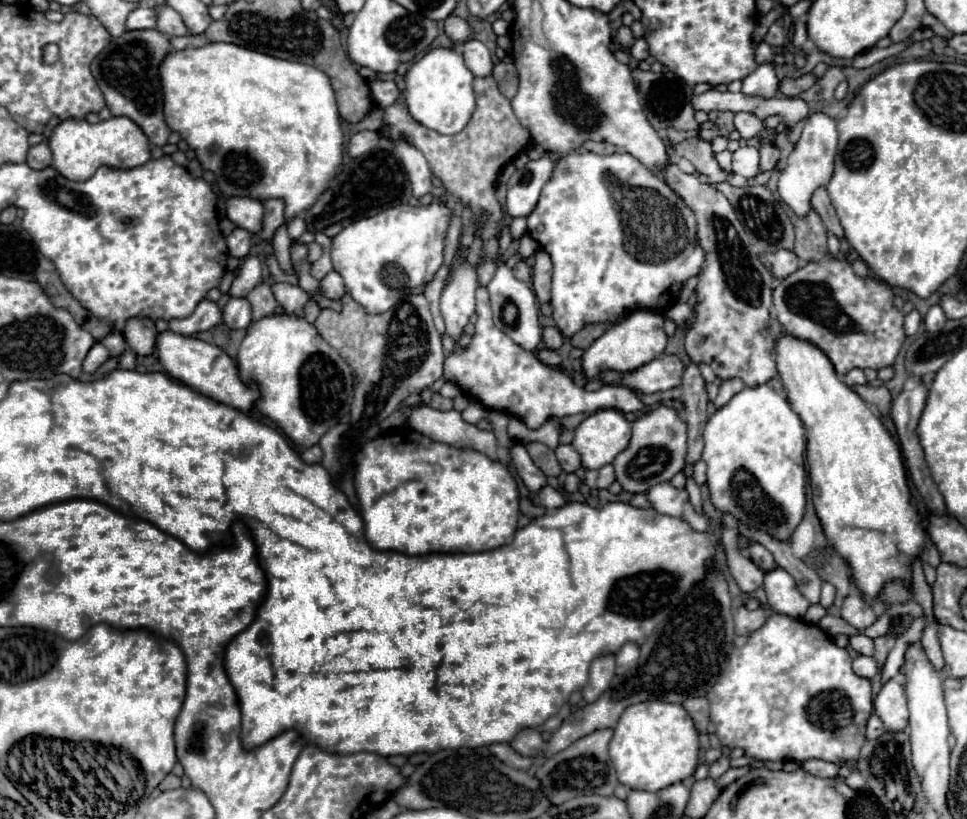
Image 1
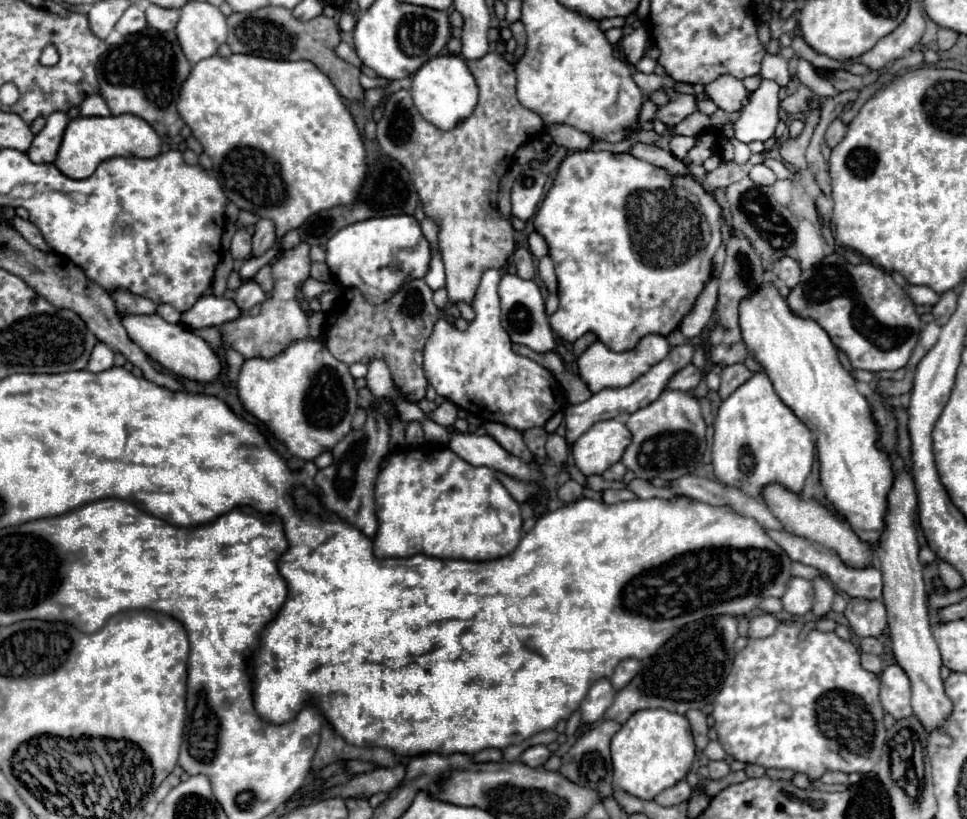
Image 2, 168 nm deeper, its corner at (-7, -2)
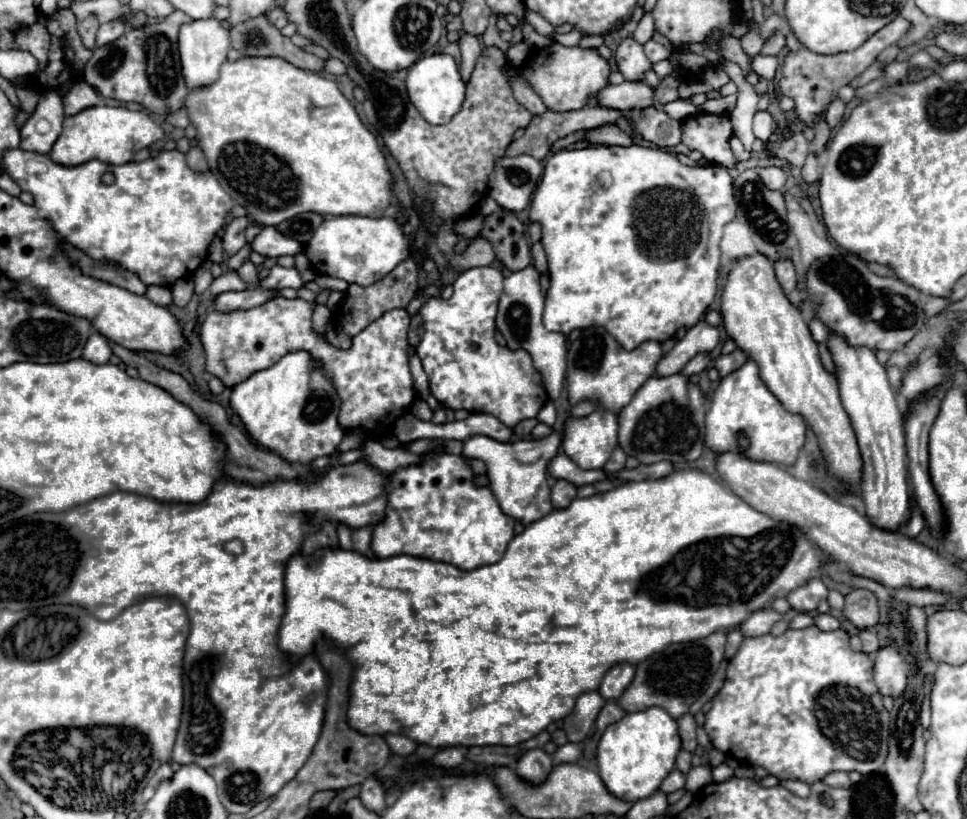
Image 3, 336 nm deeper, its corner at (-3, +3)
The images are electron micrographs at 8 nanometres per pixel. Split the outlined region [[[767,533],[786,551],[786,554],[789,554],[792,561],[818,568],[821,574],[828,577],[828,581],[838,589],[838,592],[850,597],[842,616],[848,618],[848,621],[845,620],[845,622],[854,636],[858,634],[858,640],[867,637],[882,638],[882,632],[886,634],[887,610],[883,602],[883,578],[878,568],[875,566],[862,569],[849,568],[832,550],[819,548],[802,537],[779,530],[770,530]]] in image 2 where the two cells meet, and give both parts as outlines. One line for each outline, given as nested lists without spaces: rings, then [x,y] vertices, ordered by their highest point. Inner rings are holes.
[[[770,530],[767,533],[770,538],[774,539],[774,542],[778,543],[786,551],[786,554],[789,554],[792,561],[818,568],[821,574],[828,577],[828,581],[838,589],[838,592],[848,595],[850,598],[883,599],[883,578],[880,570],[875,566],[862,569],[849,568],[832,550],[819,548],[819,546],[809,543],[809,541],[802,537],[793,536],[793,534],[779,530]]]
[[[850,598],[842,613],[846,624],[858,640],[867,637],[882,638],[887,632],[887,610],[883,599]]]

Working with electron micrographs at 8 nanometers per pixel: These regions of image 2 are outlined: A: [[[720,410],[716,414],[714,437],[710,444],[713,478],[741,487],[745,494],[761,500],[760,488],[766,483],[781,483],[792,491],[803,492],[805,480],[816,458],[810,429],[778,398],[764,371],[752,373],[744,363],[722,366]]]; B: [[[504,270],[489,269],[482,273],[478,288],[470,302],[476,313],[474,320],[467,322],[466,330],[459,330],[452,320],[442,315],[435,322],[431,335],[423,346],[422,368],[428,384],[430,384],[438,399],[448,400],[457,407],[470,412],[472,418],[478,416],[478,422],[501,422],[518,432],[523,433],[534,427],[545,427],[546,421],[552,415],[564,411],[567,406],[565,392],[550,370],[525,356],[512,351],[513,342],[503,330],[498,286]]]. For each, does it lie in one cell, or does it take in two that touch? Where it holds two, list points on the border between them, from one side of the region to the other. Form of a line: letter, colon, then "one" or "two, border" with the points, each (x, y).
A: two, border (753, 375), (736, 387), (720, 400)
B: one

